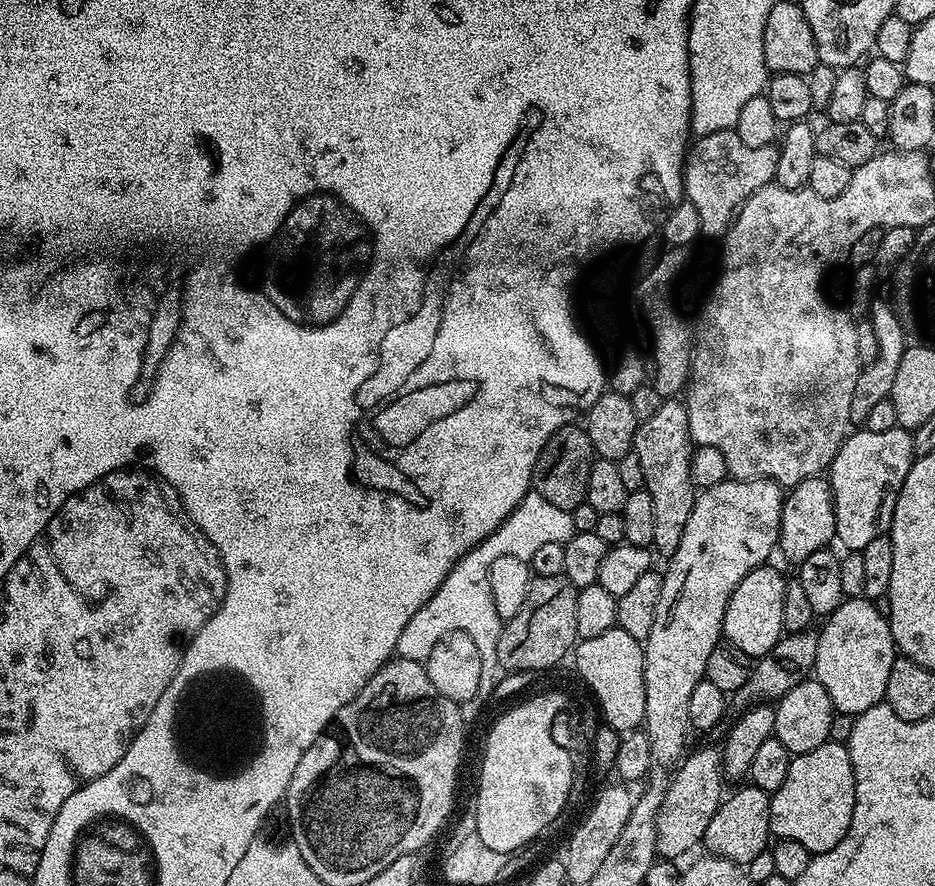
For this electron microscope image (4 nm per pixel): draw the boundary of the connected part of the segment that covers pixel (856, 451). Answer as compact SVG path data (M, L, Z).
M899 426L891 428L890 430L882 430L881 432L856 430L845 440L844 445L838 450L838 454L832 459L832 467L830 469L830 483L832 485L832 497L834 498L834 510L836 511L836 540L839 543L844 543L846 546L845 549L863 550L866 546L870 546L870 542L874 542L874 538L885 535L891 529L894 506L898 502L898 494L902 490L902 482L906 482L906 474L912 469L913 459L912 432L909 429Z

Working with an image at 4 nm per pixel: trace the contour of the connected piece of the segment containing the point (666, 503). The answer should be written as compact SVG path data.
M668 398L651 418L639 421L634 451L642 462L644 487L654 500L654 538L651 547L657 557L671 558L682 542L682 533L696 505L698 489L692 482L694 441L690 434L688 406L683 399Z

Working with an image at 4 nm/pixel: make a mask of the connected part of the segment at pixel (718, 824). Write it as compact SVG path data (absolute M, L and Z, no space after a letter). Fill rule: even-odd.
M747 786L737 792L729 791L721 799L714 818L710 818L710 826L706 826L702 844L711 855L722 860L729 860L732 864L746 866L750 858L762 854L769 847L772 827L770 826L770 806L772 801L769 793L761 788ZM729 795L729 796L728 796Z

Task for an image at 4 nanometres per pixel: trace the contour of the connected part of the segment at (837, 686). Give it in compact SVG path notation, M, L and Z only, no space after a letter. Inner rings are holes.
M846 598L823 624L824 629L818 632L814 679L826 686L826 694L830 694L836 712L855 718L884 700L890 666L894 666L898 658L887 615L879 612L875 603L867 598Z

